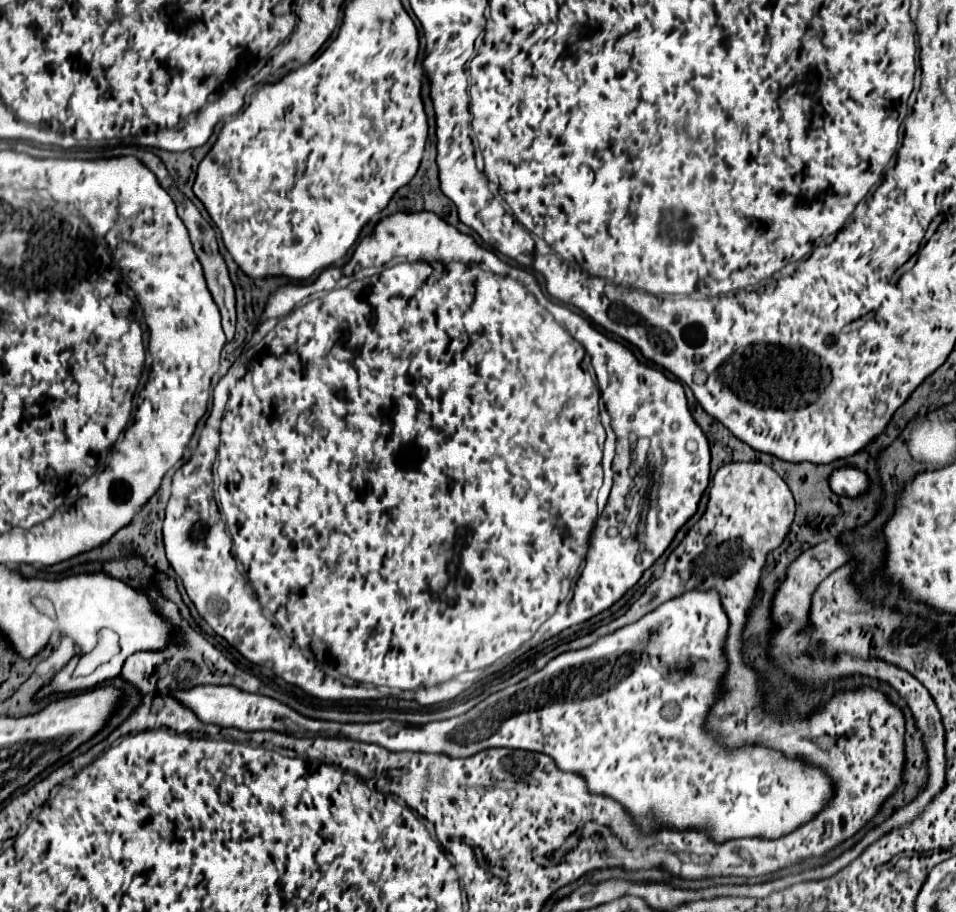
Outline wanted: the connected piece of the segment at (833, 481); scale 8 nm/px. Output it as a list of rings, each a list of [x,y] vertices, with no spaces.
[[[842,466],[836,468],[830,478],[828,478],[830,488],[836,494],[844,494],[844,496],[858,496],[868,488],[868,476],[862,470],[850,468],[850,466]]]

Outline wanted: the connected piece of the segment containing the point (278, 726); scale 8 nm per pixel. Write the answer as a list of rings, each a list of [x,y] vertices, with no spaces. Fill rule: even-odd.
[[[692,590],[664,602],[638,622],[600,638],[600,642],[594,642],[588,648],[556,656],[526,680],[490,694],[470,712],[422,726],[404,726],[394,720],[366,724],[314,720],[298,714],[274,698],[242,692],[234,686],[196,686],[192,690],[172,692],[172,696],[192,708],[204,722],[240,728],[246,732],[274,730],[296,738],[348,738],[378,744],[390,752],[430,752],[446,754],[450,758],[466,758],[484,748],[520,748],[542,752],[552,756],[560,770],[580,772],[586,778],[590,792],[606,794],[618,800],[636,816],[644,830],[654,826],[678,830],[686,830],[688,826],[706,826],[716,842],[740,836],[778,838],[808,822],[824,808],[832,796],[832,782],[822,770],[798,760],[788,760],[784,754],[762,746],[746,746],[740,750],[720,748],[714,744],[712,736],[704,732],[704,716],[716,701],[716,684],[726,670],[726,660],[722,656],[726,630],[728,618],[720,606],[718,594],[714,590]],[[286,720],[292,722],[292,728],[286,726]],[[648,814],[654,814],[652,824],[646,820]]]

